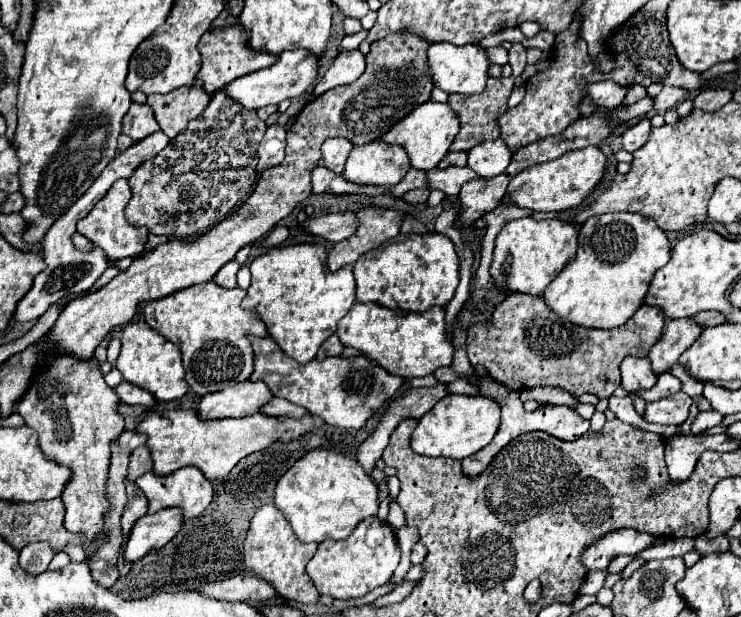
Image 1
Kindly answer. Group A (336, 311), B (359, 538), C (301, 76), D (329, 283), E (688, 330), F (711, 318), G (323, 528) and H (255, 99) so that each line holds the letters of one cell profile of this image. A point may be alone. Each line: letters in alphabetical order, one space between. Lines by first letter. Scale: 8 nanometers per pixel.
A D
B
C H
E
F
G

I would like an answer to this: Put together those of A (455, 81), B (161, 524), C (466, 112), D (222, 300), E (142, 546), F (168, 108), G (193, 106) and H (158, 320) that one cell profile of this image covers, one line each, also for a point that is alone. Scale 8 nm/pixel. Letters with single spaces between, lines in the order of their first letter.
A
B E
C
D H
F G

